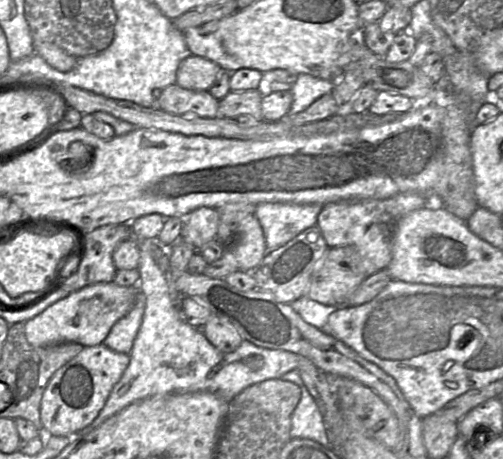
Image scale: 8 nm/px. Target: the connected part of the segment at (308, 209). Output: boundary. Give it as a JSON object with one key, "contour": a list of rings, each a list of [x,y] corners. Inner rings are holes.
{"contour":[[[261,203],[255,215],[263,228],[267,252],[293,239],[305,229],[317,225],[324,205],[293,203]]]}

